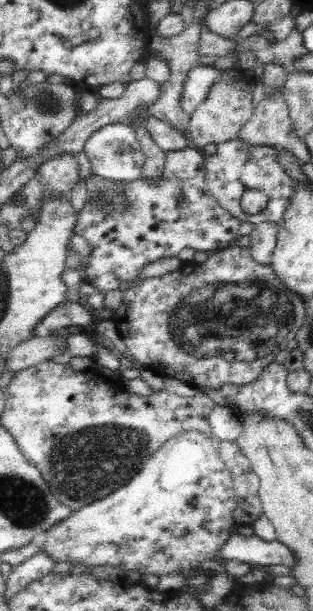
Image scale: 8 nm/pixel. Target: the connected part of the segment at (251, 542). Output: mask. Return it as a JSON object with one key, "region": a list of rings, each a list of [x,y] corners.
{"region":[[[232,534],[222,550],[219,551],[218,559],[229,559],[250,563],[255,567],[261,565],[287,565],[288,567],[297,564],[297,557],[293,551],[277,539],[264,541],[257,537],[243,537]]]}

